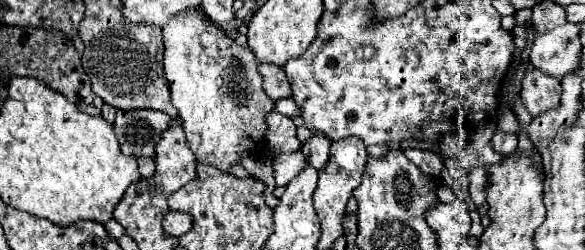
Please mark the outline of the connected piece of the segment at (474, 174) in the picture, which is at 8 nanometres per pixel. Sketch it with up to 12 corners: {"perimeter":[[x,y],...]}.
{"perimeter":[[485,168],[469,170],[469,192],[479,212],[485,216],[487,172]]}

